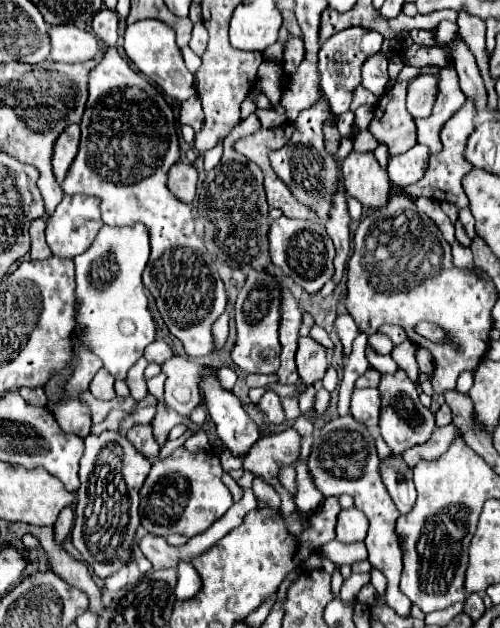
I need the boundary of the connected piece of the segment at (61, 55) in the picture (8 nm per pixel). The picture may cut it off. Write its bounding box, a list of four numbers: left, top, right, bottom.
[50,25,98,63]

